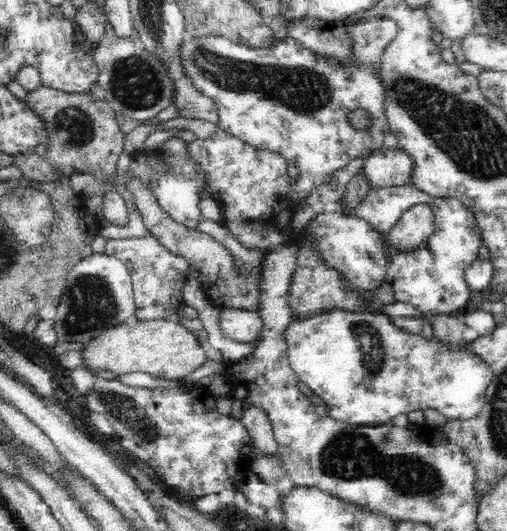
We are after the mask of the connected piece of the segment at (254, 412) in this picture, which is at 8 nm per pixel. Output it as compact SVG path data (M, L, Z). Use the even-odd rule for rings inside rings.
M258 407L246 408L239 419L249 431L249 443L256 446L256 457L279 453L272 424L264 410Z

